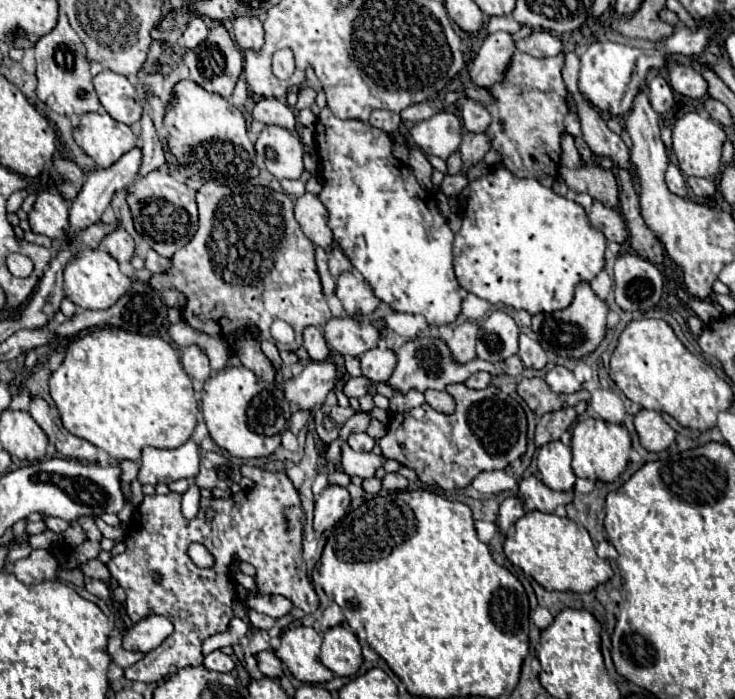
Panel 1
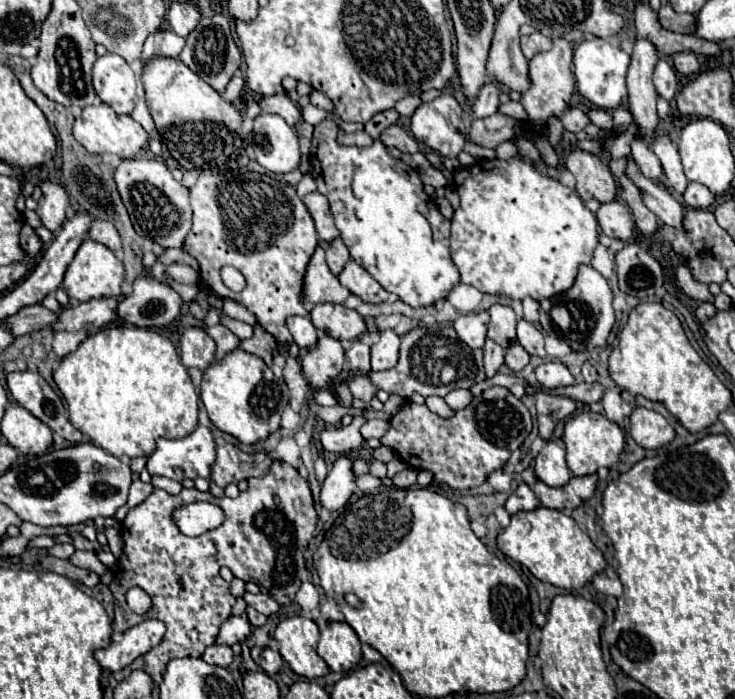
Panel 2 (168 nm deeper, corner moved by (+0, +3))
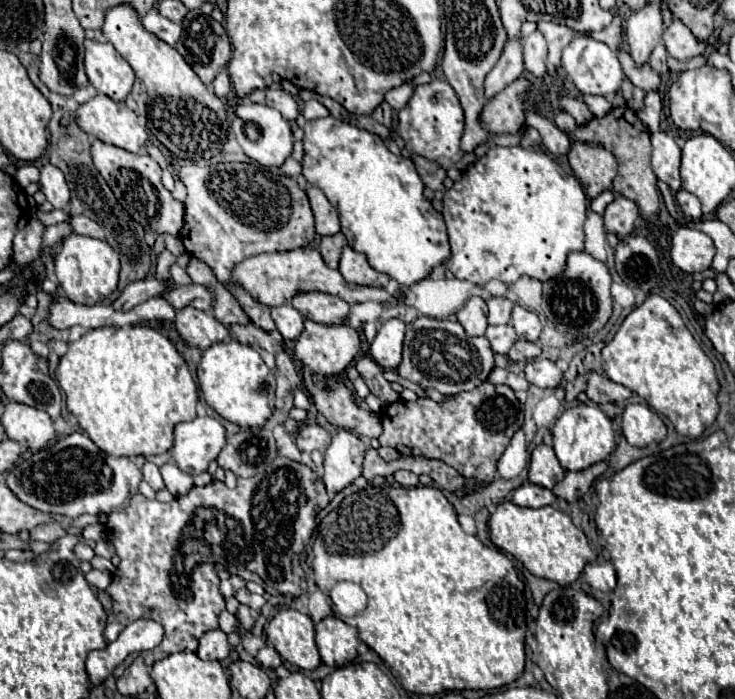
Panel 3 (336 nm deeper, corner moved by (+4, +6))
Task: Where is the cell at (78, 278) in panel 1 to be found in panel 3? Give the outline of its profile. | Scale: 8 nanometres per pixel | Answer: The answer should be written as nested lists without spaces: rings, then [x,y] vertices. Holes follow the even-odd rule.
[[[78,233],[68,235],[62,241],[60,251],[54,255],[54,265],[64,295],[74,303],[96,305],[98,301],[114,293],[118,287],[118,271],[120,271],[118,253],[114,253],[114,249],[110,249],[110,245],[102,239],[94,239]]]

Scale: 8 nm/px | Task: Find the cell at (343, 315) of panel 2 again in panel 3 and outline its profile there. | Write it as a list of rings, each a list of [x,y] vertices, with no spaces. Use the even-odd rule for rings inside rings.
[[[296,293],[290,299],[290,305],[294,305],[306,319],[318,321],[318,323],[342,323],[348,317],[350,305],[342,301],[340,297],[328,295],[328,293]]]

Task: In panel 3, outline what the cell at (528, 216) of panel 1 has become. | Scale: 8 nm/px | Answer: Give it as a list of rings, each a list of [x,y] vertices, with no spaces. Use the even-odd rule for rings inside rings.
[[[492,145],[470,169],[462,173],[462,179],[444,193],[444,219],[450,237],[452,259],[448,263],[456,279],[466,279],[474,285],[484,285],[490,279],[500,279],[512,285],[522,275],[548,281],[562,273],[566,257],[572,251],[584,249],[584,221],[586,221],[588,197],[578,179],[560,169],[560,165],[538,149],[524,147],[498,147]]]

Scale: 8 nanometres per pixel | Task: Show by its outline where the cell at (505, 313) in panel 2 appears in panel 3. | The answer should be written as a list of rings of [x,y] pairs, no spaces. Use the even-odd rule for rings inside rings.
[[[492,297],[488,299],[488,323],[490,325],[506,325],[510,321],[514,303],[506,297]]]

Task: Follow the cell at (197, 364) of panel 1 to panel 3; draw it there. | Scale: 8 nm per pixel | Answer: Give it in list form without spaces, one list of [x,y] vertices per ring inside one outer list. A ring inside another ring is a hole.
[[[194,307],[176,309],[174,325],[190,347],[198,345],[202,349],[208,349],[214,341],[228,341],[232,338],[230,329],[224,327],[214,315]]]

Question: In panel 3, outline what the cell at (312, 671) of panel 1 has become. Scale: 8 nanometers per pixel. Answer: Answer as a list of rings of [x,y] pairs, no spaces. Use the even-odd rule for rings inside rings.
[[[284,609],[274,615],[266,627],[266,637],[282,659],[308,671],[320,665],[320,653],[314,643],[314,623],[296,609]]]

